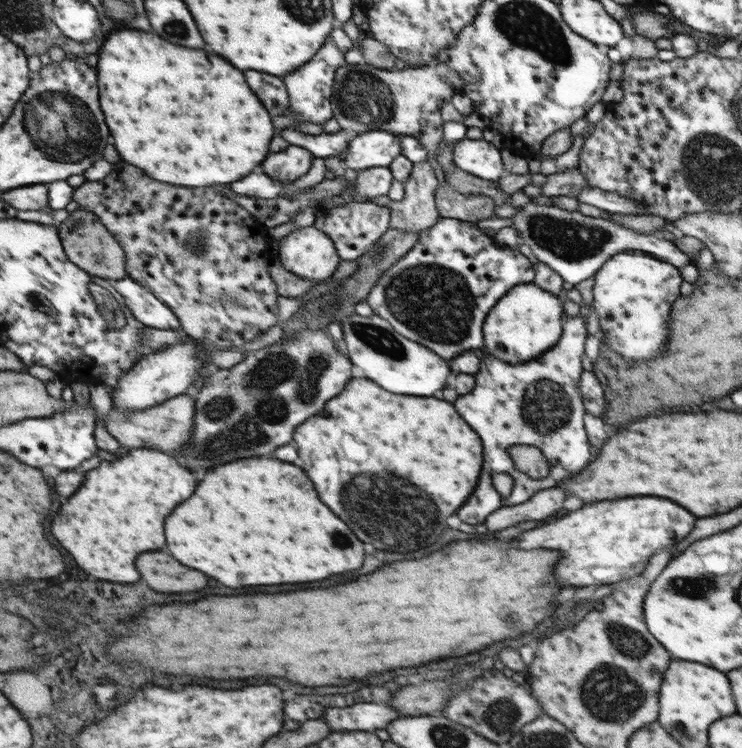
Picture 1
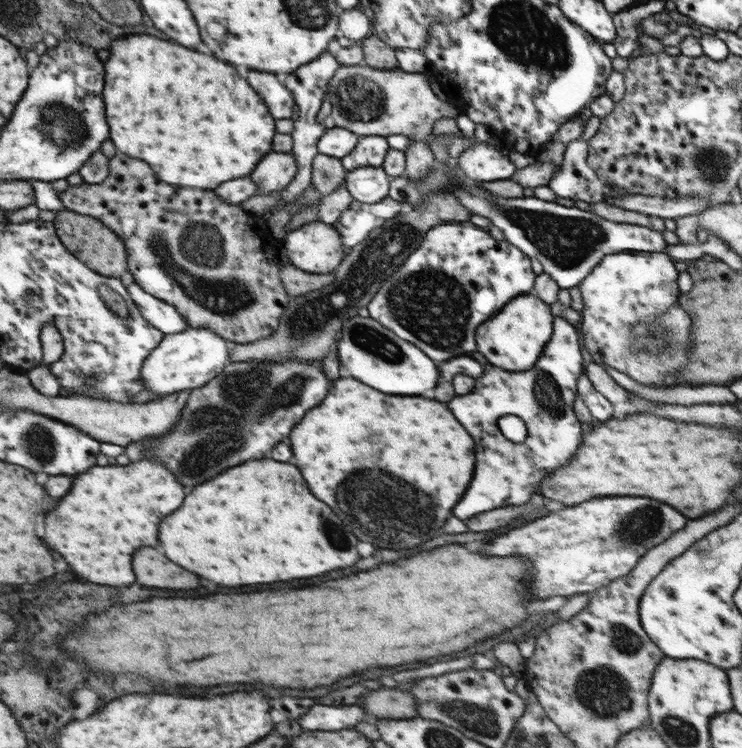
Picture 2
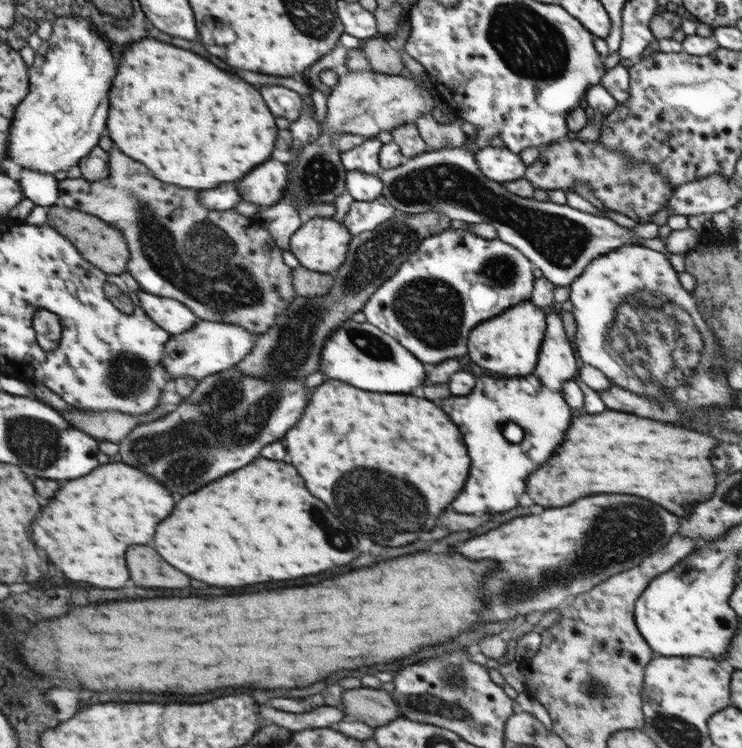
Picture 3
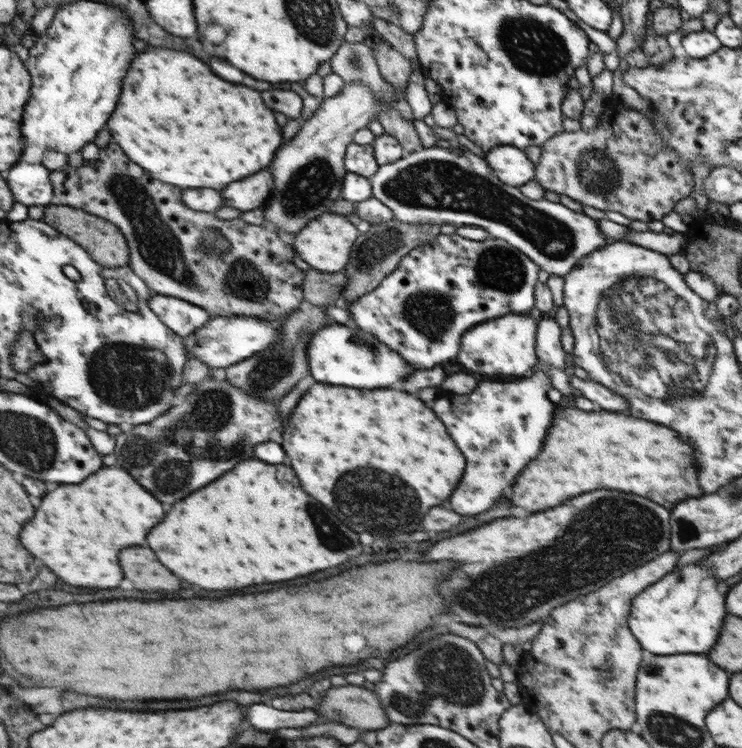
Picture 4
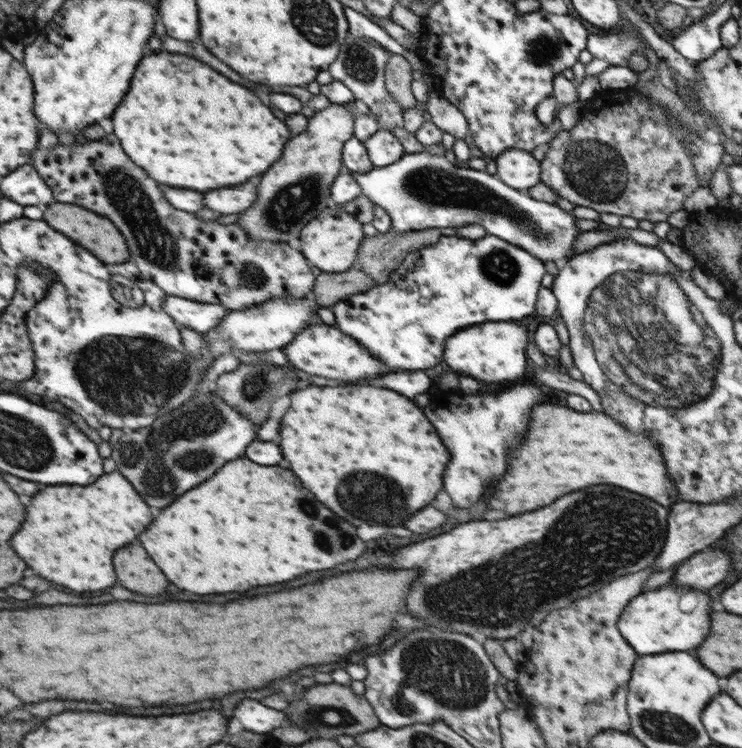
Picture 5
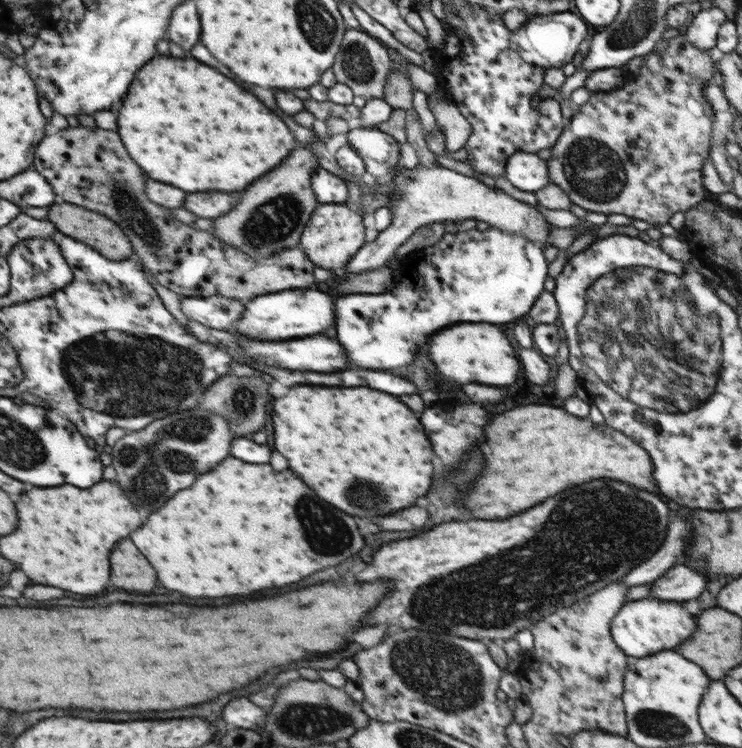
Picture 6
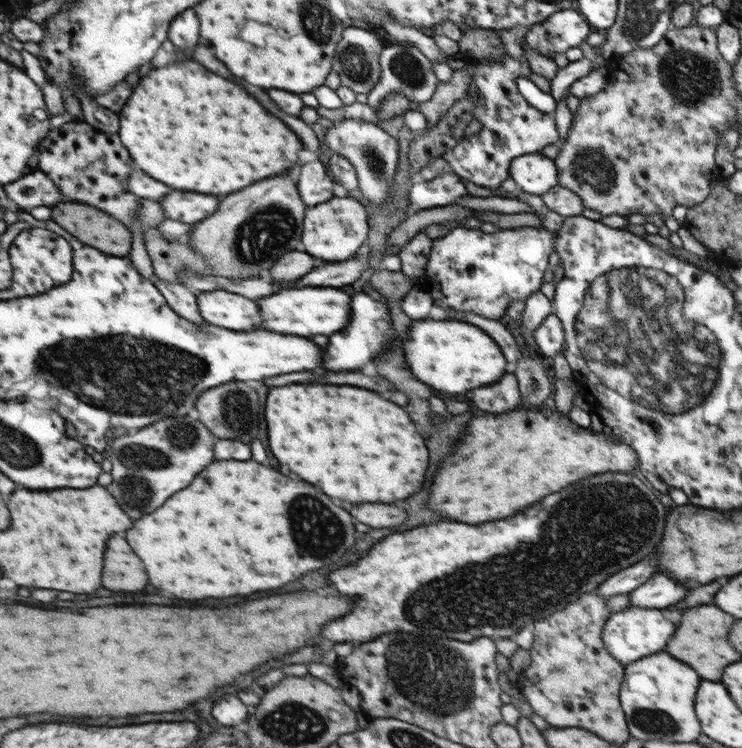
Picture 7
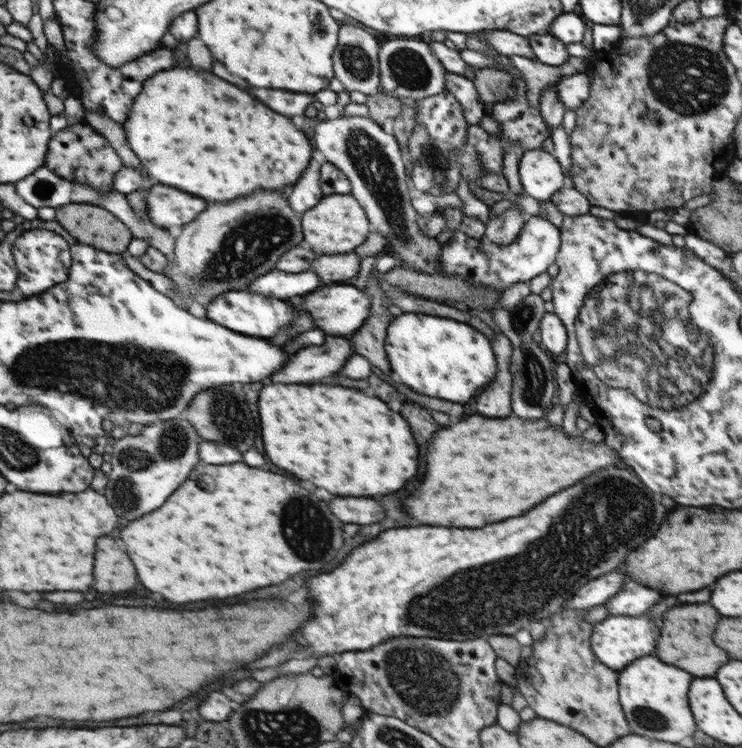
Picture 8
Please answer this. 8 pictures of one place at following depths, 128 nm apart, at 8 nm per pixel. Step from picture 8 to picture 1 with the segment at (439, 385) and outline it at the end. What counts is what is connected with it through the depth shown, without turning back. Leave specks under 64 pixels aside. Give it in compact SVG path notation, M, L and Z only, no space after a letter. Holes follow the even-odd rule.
M519 284L507 291L499 304L495 303L495 312L486 316L483 322L483 340L487 340L485 350L491 356L499 356L499 360L507 360L509 364L527 362L545 354L555 346L561 332L561 304L557 295L541 290L535 284Z

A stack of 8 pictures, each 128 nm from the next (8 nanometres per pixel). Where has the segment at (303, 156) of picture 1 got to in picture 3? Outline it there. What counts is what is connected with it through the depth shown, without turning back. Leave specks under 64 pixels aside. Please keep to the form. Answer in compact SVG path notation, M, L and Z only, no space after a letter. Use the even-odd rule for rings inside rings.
M267 160L245 176L239 184L246 201L259 205L261 209L277 204L287 191L290 178L290 168L287 163L279 160Z

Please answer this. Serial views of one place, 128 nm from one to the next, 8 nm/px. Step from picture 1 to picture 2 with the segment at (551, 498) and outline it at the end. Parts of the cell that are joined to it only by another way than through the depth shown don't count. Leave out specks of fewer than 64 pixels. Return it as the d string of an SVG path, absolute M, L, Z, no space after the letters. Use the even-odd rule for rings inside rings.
M539 494L531 496L531 504L523 504L523 506L507 506L507 508L495 508L491 512L483 512L483 516L475 516L475 520L467 520L465 526L473 532L489 532L501 526L507 526L509 520L517 520L523 514L529 512L537 512L539 508L543 508L543 498Z

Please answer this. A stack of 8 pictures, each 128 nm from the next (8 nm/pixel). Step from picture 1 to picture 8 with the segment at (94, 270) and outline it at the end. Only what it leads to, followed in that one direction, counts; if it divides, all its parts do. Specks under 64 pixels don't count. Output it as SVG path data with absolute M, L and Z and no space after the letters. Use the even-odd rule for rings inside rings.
M66 204L55 212L56 221L67 230L67 235L111 254L121 255L127 252L129 242L134 238L129 225L99 205Z

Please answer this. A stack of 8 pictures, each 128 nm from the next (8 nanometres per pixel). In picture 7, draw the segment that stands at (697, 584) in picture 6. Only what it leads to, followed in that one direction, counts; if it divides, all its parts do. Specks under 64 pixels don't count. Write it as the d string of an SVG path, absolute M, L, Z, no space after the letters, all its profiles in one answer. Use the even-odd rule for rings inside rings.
M665 574L651 576L645 584L629 592L627 607L665 608L679 602L687 588L683 582L673 582Z

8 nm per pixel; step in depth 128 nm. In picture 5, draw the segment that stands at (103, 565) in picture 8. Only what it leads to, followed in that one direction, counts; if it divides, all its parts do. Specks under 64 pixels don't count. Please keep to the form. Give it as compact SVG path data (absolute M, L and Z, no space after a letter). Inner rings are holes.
M127 546L119 550L119 556L115 556L115 568L119 568L119 582L139 594L161 594L163 588L169 586L167 576L161 572L157 572L157 564L151 560L149 552L147 552L147 564L145 564L145 548L143 546Z

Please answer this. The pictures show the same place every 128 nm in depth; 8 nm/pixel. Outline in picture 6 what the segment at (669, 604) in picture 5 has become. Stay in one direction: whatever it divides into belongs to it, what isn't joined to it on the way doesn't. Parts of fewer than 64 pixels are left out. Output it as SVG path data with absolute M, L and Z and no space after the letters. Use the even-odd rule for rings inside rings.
M653 597L625 602L614 617L615 624L610 624L610 632L615 632L615 640L619 640L619 648L627 658L641 658L661 650L671 650L685 642L695 630L695 618L683 610L683 602L677 604L673 601L655 600Z

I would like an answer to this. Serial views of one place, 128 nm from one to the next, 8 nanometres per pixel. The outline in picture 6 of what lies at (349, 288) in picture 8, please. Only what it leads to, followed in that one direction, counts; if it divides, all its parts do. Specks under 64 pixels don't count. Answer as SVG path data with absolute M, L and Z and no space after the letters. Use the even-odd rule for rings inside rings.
M326 288L283 290L263 294L246 303L242 319L231 329L234 335L244 334L255 340L289 340L299 336L315 336L324 333L335 322L335 295Z

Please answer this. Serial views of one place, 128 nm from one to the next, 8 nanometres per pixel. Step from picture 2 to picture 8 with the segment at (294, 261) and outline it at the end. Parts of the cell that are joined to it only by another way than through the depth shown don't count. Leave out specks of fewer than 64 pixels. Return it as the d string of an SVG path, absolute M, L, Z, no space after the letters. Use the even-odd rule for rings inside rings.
M333 194L323 197L323 200L302 215L302 227L304 230L305 242L311 244L315 252L325 254L343 254L351 252L355 246L359 246L367 232L369 232L369 223L366 214L363 214L361 205L347 194Z

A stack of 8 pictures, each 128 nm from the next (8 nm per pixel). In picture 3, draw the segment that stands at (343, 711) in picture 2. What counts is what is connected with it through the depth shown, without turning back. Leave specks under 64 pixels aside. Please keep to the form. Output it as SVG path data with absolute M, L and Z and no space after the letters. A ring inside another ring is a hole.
M263 706L263 718L273 720L279 726L285 726L287 730L307 730L314 728L333 728L336 722L345 719L344 712L333 706L321 706L315 708L313 712L303 712L303 714L293 714L293 712L283 712L283 710L271 710Z

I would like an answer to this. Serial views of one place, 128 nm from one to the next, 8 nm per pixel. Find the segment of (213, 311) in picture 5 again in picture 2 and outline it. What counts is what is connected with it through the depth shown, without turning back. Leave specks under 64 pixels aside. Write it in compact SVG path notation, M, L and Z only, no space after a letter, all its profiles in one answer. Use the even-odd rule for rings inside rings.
M135 281L127 285L127 288L142 316L155 328L162 330L166 335L185 332L189 328L188 320L174 304L153 296Z

